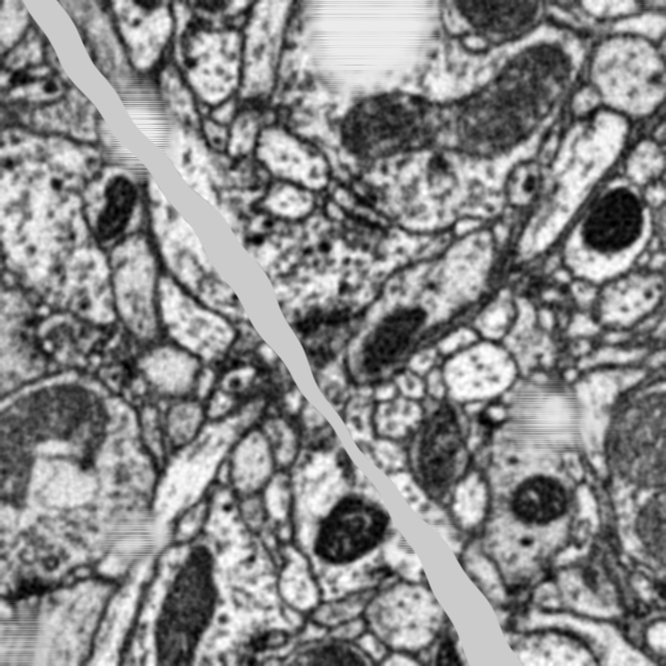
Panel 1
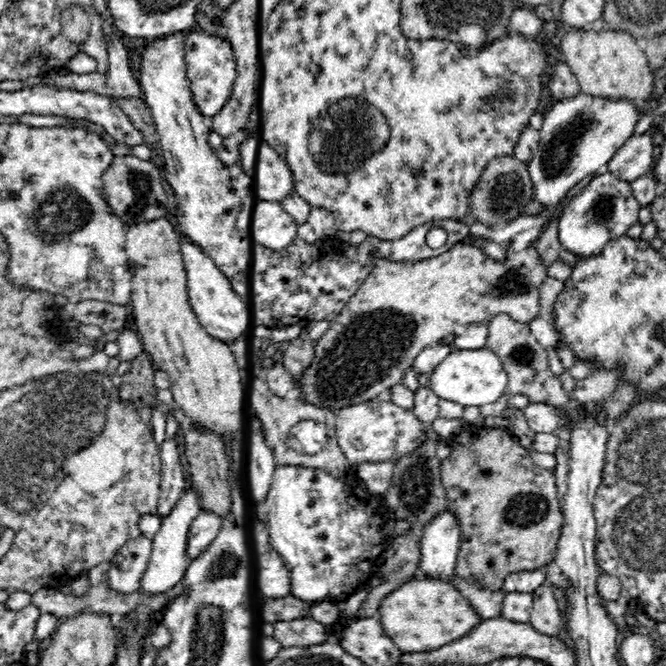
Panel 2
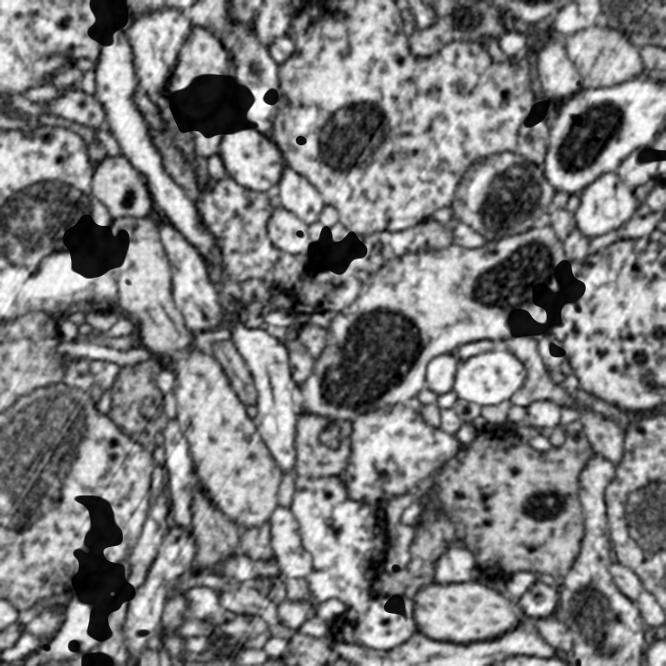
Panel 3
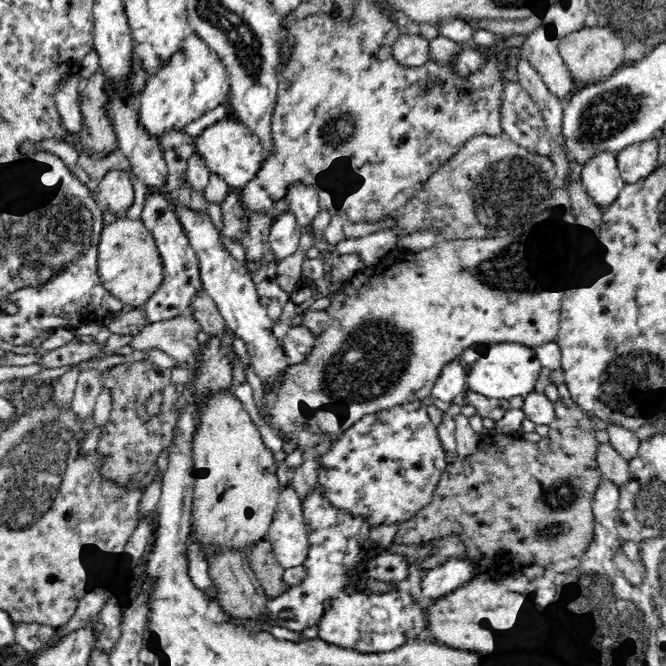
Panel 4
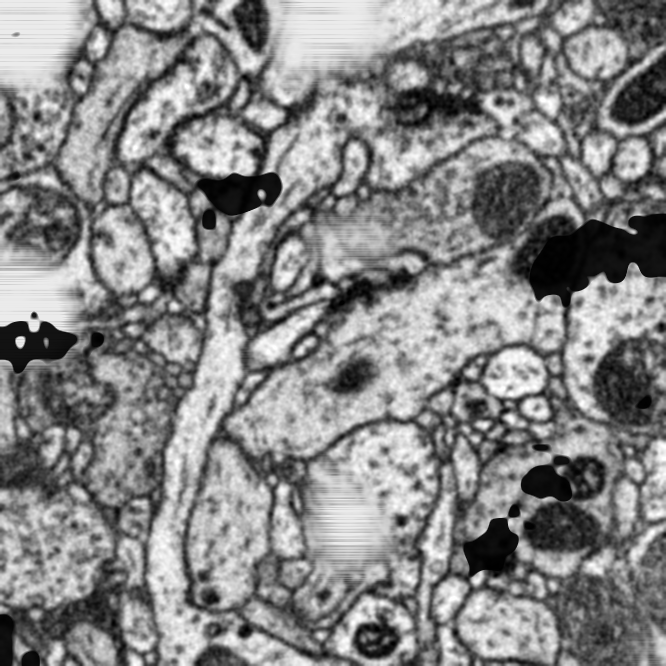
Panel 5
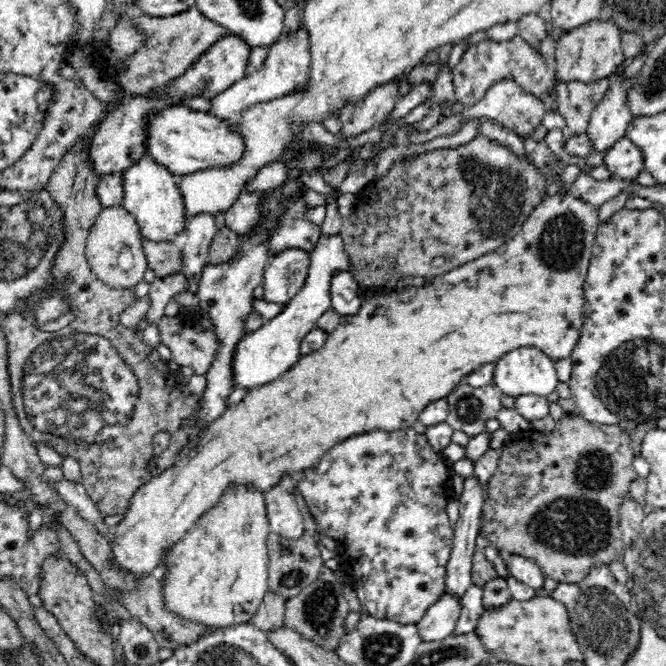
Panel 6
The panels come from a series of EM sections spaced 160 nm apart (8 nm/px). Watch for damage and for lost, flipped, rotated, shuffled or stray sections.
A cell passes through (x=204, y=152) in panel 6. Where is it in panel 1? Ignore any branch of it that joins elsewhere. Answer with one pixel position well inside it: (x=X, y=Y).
(x=288, y=158)

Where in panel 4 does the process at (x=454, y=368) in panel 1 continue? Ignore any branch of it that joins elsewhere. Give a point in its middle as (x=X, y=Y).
(x=508, y=370)

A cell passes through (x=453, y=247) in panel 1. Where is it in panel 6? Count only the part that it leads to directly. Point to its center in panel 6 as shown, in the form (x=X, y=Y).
(x=380, y=369)

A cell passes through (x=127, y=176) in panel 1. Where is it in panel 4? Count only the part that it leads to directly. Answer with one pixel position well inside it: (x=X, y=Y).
(x=116, y=192)

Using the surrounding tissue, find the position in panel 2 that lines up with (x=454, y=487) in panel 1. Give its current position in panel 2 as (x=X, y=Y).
(x=432, y=494)

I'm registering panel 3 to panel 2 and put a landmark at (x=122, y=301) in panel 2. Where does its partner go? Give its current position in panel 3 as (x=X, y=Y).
(x=113, y=306)

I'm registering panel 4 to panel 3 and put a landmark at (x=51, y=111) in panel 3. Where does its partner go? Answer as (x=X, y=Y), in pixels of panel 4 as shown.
(x=54, y=119)

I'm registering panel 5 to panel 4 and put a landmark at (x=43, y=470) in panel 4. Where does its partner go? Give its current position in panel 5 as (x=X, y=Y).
(x=40, y=471)

